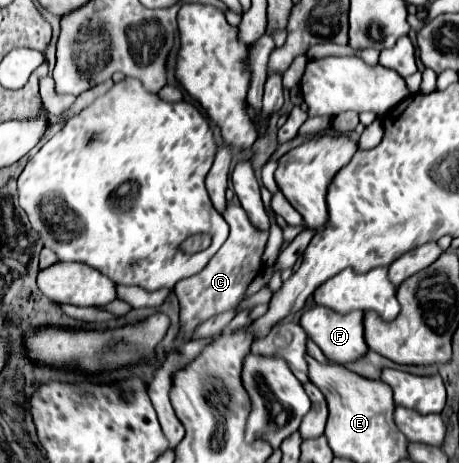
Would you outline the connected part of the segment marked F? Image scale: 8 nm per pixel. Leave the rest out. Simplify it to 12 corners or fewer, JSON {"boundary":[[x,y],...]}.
{"boundary":[[301,312],[309,338],[337,364],[367,352],[363,314]]}

